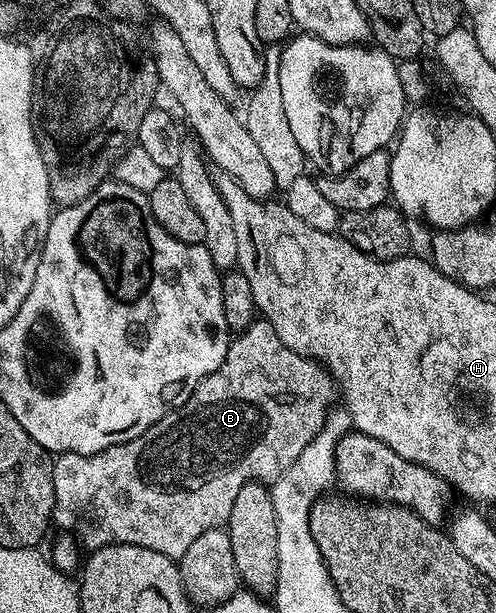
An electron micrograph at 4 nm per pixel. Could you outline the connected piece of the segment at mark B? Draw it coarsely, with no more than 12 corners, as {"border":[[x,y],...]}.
{"border":[[256,319],[149,431],[54,458],[56,530],[178,559],[337,401]]}

